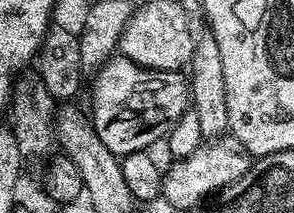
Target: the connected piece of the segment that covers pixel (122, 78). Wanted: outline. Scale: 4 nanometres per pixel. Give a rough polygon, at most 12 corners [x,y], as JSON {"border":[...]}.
{"border":[[114,55],[89,119],[120,158],[164,139],[189,108],[182,71]]}

